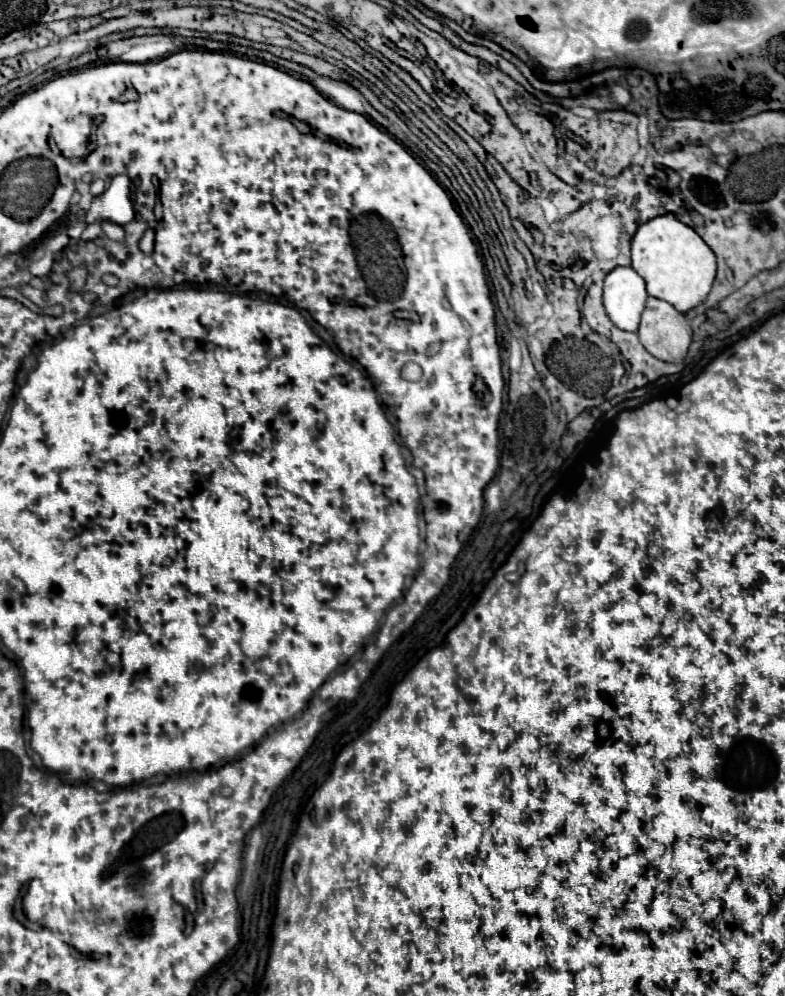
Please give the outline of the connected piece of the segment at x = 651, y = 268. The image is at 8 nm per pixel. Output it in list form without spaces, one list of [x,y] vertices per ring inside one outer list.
[[[668,213],[638,227],[632,239],[632,269],[644,277],[648,295],[668,301],[680,313],[688,313],[700,305],[712,289],[716,277],[716,255],[692,227],[680,223],[672,213]]]

